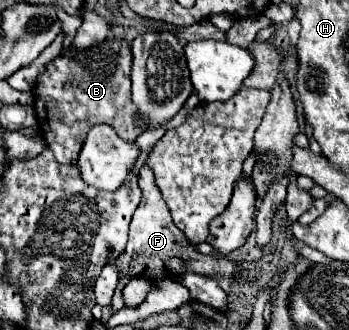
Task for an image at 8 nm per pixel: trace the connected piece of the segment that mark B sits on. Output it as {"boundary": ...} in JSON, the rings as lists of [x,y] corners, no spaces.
{"boundary":[[[107,38],[99,46],[89,50],[69,50],[57,56],[45,66],[45,74],[37,78],[35,84],[35,110],[39,118],[39,130],[45,138],[49,150],[53,150],[55,160],[61,164],[75,164],[85,144],[87,132],[95,124],[109,124],[123,140],[135,140],[143,130],[147,130],[145,120],[137,120],[137,106],[131,102],[131,48],[127,40]]]}

